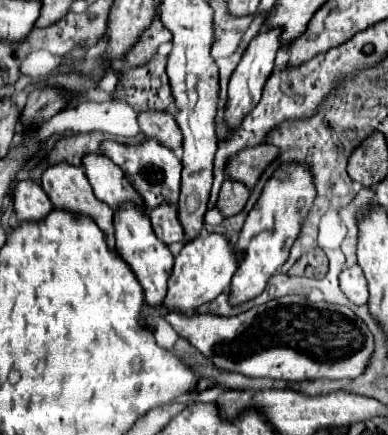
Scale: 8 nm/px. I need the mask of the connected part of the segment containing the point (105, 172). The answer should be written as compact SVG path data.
M100 152L86 154L82 158L82 168L94 188L94 196L100 202L106 202L110 208L118 208L122 202L142 204L138 192L134 192L132 184L126 180L122 168L118 168L110 158Z

